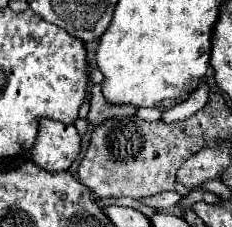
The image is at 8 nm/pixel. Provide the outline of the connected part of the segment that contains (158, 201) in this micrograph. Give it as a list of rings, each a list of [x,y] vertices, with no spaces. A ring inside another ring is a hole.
[[[163,192],[163,194],[155,196],[155,198],[143,198],[143,202],[151,204],[151,206],[155,206],[159,210],[169,210],[169,208],[175,208],[183,198],[185,196],[179,194],[179,192]]]

